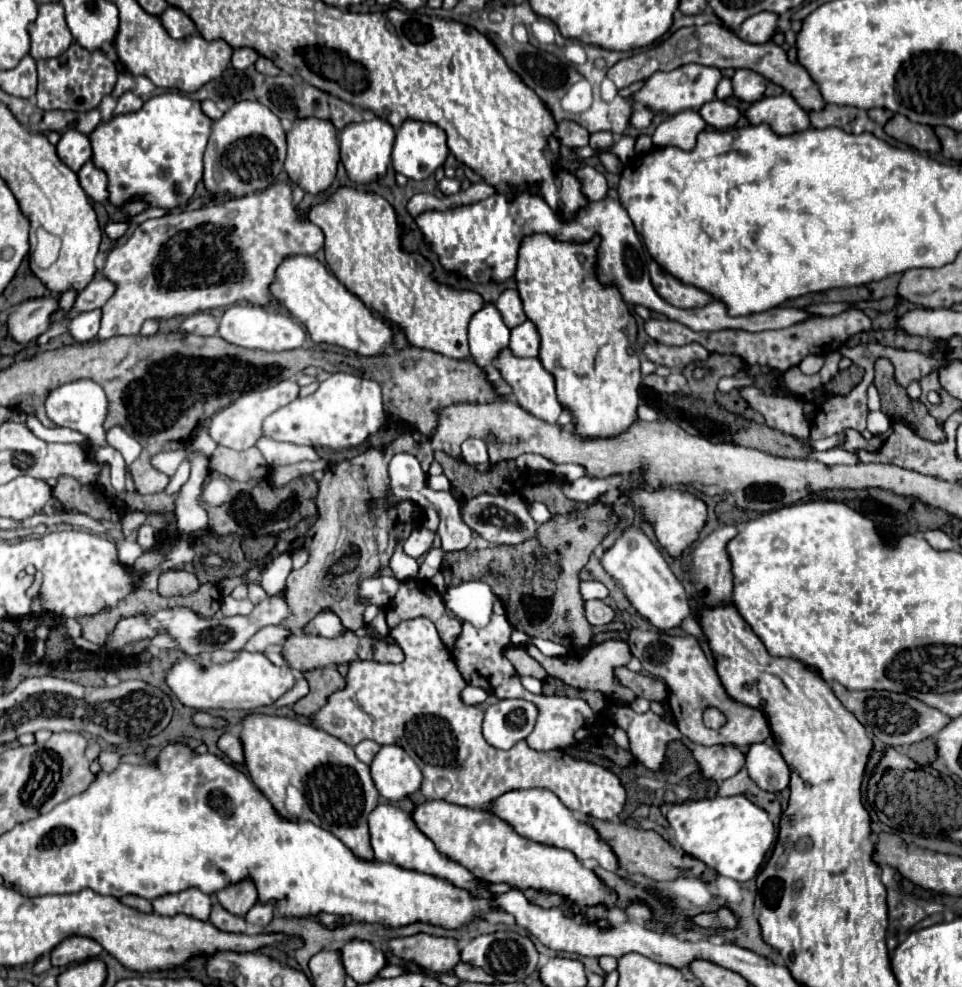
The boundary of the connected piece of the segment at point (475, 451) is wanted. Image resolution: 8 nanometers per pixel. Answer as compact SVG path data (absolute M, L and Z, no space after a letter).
M469 438L461 444L461 456L467 464L471 466L477 466L477 464L483 464L483 462L489 462L489 454L487 454L487 446L483 440L475 440L475 438Z

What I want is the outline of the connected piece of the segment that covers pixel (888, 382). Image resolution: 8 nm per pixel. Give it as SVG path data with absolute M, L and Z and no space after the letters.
M885 358L875 362L875 386L881 396L881 412L891 420L899 420L911 428L929 420L927 408L919 400L911 400L905 388L895 384L893 364Z

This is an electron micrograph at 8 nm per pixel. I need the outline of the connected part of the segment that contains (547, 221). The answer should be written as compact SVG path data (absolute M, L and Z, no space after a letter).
M523 192L521 196L515 196L509 200L503 194L495 194L489 200L481 200L467 206L457 206L445 212L427 210L415 218L415 224L423 232L423 242L429 246L433 254L439 256L439 262L443 270L467 278L475 284L485 282L507 282L515 274L517 266L517 252L525 236L533 234L549 234L555 240L561 242L591 242L597 234L601 238L597 260L595 260L595 276L603 286L613 286L621 292L623 300L627 304L641 304L653 312L659 312L667 316L669 320L681 322L687 328L695 332L711 332L711 330L723 330L723 328L739 328L747 332L761 332L761 330L773 330L773 328L787 328L791 324L797 324L805 318L809 318L807 312L797 308L773 308L761 314L749 314L749 316L729 316L727 306L721 300L713 300L711 304L703 308L693 310L681 310L671 304L667 304L651 286L649 280L649 262L651 256L645 250L639 234L635 232L635 226L627 214L627 210L621 206L619 200L603 198L599 202L589 202L573 218L559 216L539 194Z

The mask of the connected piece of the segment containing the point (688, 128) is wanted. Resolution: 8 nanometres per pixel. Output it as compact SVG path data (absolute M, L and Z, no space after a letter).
M679 112L671 118L665 118L655 134L653 134L653 144L655 148L665 148L665 146L677 146L681 150L691 150L695 146L695 138L699 132L705 130L705 120L693 112Z

